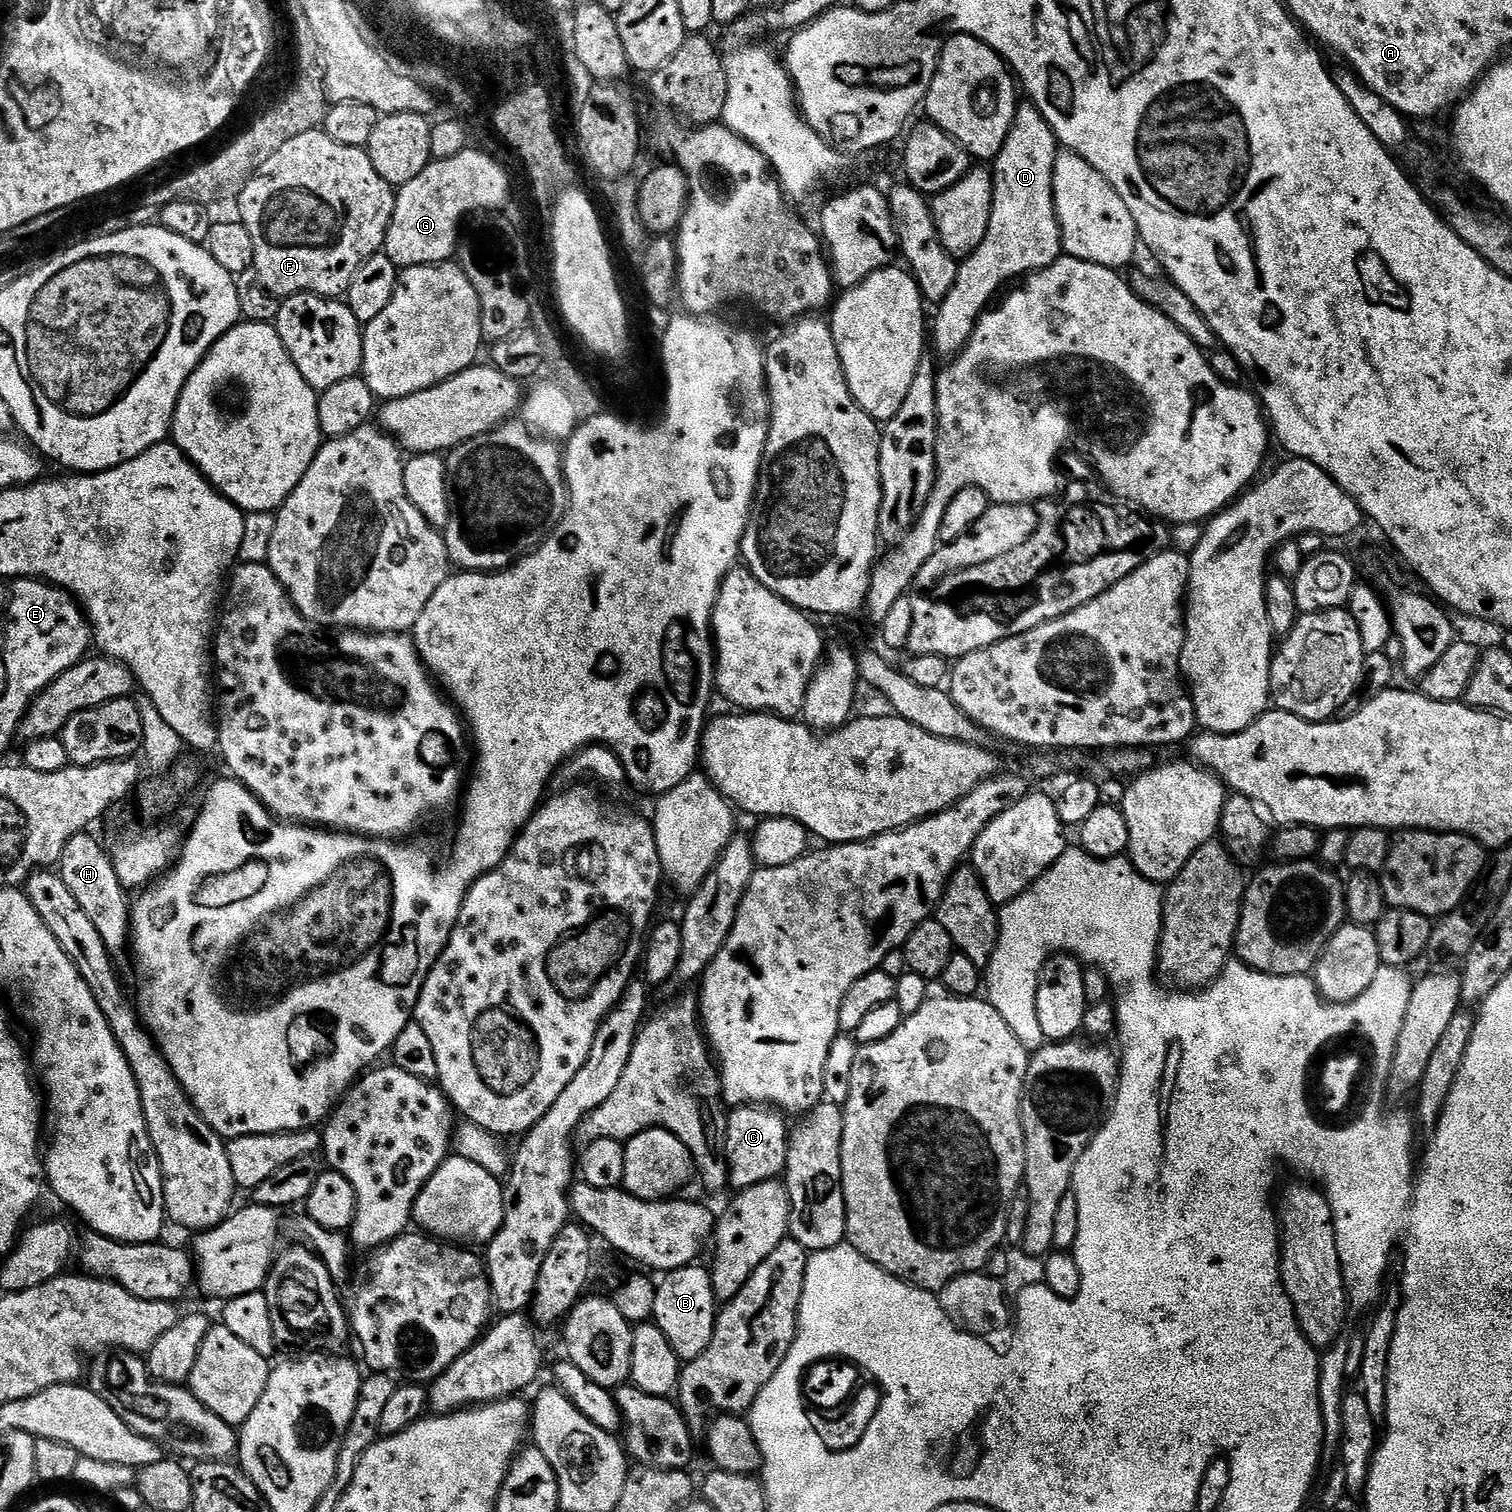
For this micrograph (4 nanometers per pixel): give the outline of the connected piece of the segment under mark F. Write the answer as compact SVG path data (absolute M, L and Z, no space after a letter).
M317 130L306 134L298 134L298 138L290 138L290 142L286 142L286 146L282 146L282 150L278 150L278 154L274 154L274 158L270 158L270 162L266 162L266 166L258 169L254 178L250 178L248 185L239 194L239 204L238 219L241 224L246 226L246 230L250 230L250 239L254 241L254 262L252 266L258 270L258 278L262 278L262 286L266 286L266 290L270 290L274 295L281 298L297 296L300 292L313 292L315 296L340 298L347 293L354 274L358 274L361 266L371 256L377 255L383 249L384 239L394 214L396 192L393 185L386 183L382 174L378 174L378 170L374 170L374 162L370 162L365 149L342 146L342 142L334 142L334 138L330 138L323 130Z

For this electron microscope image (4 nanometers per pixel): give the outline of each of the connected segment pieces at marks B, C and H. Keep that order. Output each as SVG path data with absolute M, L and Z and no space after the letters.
M699 1263L687 1264L685 1268L667 1273L661 1279L664 1281L656 1284L652 1320L660 1327L662 1334L666 1334L666 1342L674 1346L674 1354L681 1362L698 1358L698 1354L710 1346L716 1325L718 1301L712 1285L712 1273L707 1267L700 1267Z
M746 1104L728 1112L728 1129L724 1153L728 1159L728 1183L739 1190L758 1186L758 1182L783 1177L788 1166L788 1137L790 1124L771 1106Z
M85 830L74 834L74 838L66 842L66 850L62 850L60 855L58 874L62 882L66 882L70 894L74 894L78 906L82 906L90 922L94 922L98 934L102 934L102 942L106 942L108 951L119 954L130 944L130 896L118 882L118 874L114 870L109 849L103 848L92 834L91 831Z

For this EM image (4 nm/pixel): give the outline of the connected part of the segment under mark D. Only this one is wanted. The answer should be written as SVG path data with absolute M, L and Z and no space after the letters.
M1030 102L1021 103L1014 114L1010 134L1006 134L1006 142L994 161L994 198L990 210L990 226L986 226L986 238L982 238L982 246L978 246L978 250L974 250L972 255L957 267L954 286L950 294L946 294L946 298L939 301L937 307L940 309L936 312L936 329L933 332L931 329L930 332L930 344L937 357L959 356L960 351L968 345L972 331L980 321L980 315L993 303L992 295L1007 280L1015 281L1031 273L1041 272L1046 266L1060 259L1060 223L1054 206L1054 162L1057 151L1058 141L1050 122L1046 122L1046 118L1042 118L1040 111Z

